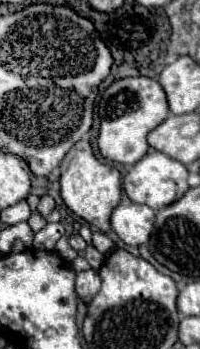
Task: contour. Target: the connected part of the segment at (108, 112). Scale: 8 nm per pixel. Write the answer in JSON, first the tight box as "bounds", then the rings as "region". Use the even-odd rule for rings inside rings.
{"bounds":[99,77,169,165],"region":[[[127,77],[115,81],[101,97],[99,103],[101,129],[99,129],[99,151],[105,159],[115,163],[133,165],[147,155],[147,133],[169,117],[169,105],[163,87],[149,77]]]}

